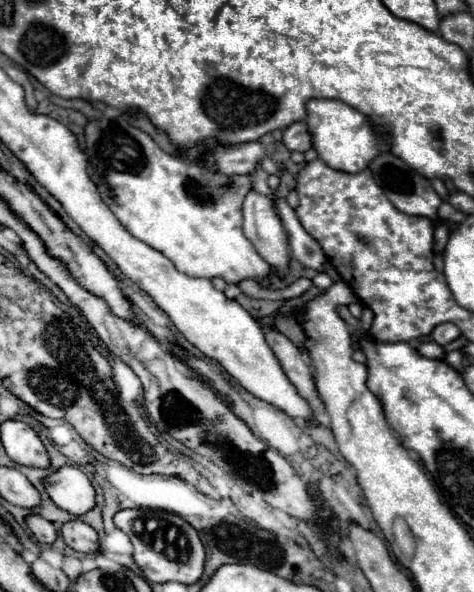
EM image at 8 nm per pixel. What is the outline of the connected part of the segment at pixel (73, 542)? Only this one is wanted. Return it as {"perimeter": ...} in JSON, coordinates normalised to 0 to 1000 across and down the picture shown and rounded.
{"perimeter":[[[150,878],[141,885],[133,885],[129,892],[129,905],[133,912],[162,932],[175,932],[175,936],[192,936],[192,932],[209,932],[209,909],[205,909],[205,899],[171,882],[171,878]]]}

